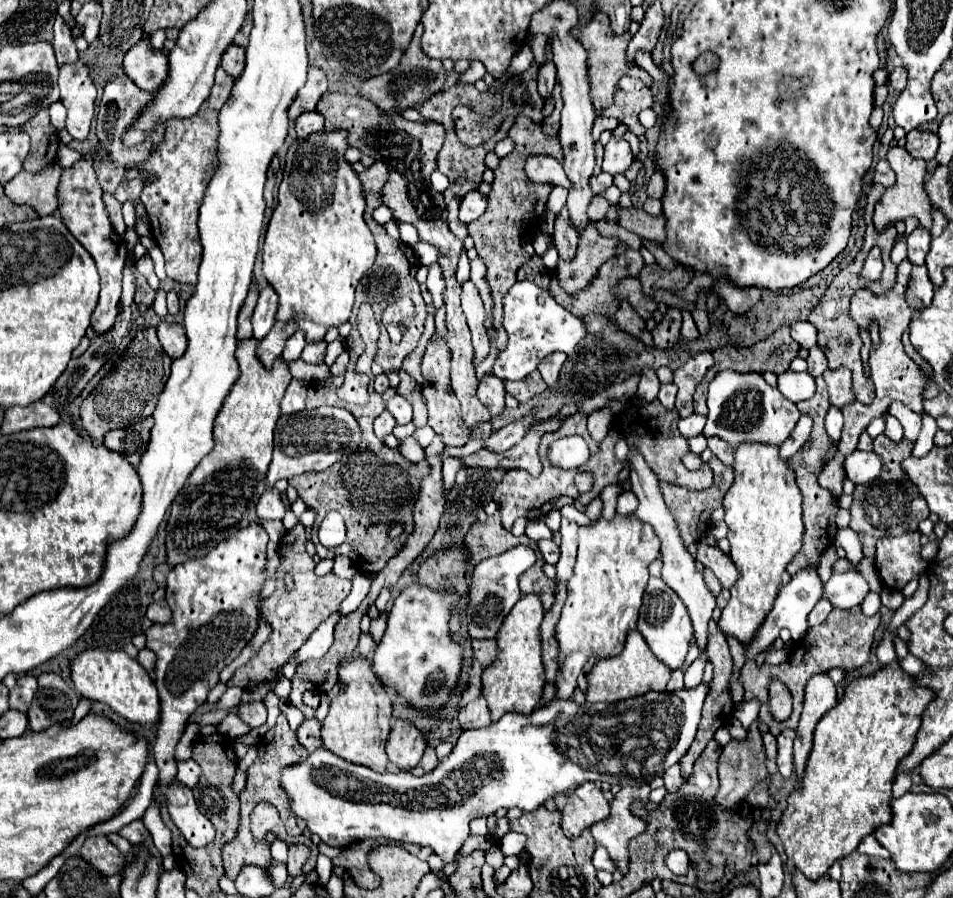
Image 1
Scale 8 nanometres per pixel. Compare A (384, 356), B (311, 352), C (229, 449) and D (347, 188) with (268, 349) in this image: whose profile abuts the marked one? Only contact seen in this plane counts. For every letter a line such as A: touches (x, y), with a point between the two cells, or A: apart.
A: apart
B: apart
C: touches (260, 360)
D: touches (288, 321)

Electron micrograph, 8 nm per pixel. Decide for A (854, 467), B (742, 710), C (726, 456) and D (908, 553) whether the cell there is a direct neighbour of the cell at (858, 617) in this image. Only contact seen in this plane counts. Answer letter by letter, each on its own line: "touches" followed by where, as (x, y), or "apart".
A: apart
B: touches (758, 708)
C: apart
D: apart

